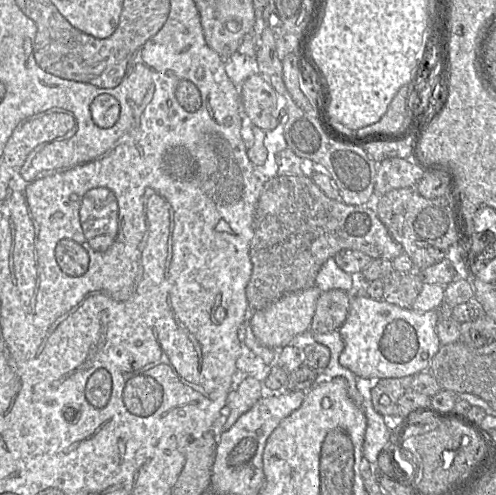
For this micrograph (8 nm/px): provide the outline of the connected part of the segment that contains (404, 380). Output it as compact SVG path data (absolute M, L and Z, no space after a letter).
M414 375L399 378L383 378L371 390L374 410L385 419L398 416L398 400L410 388Z

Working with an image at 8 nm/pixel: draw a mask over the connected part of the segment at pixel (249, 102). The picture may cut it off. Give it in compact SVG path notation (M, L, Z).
M260 72L249 76L240 88L240 107L252 124L271 131L279 124L278 94Z

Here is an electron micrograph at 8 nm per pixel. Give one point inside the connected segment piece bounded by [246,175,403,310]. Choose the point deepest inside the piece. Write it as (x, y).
(297, 227)

